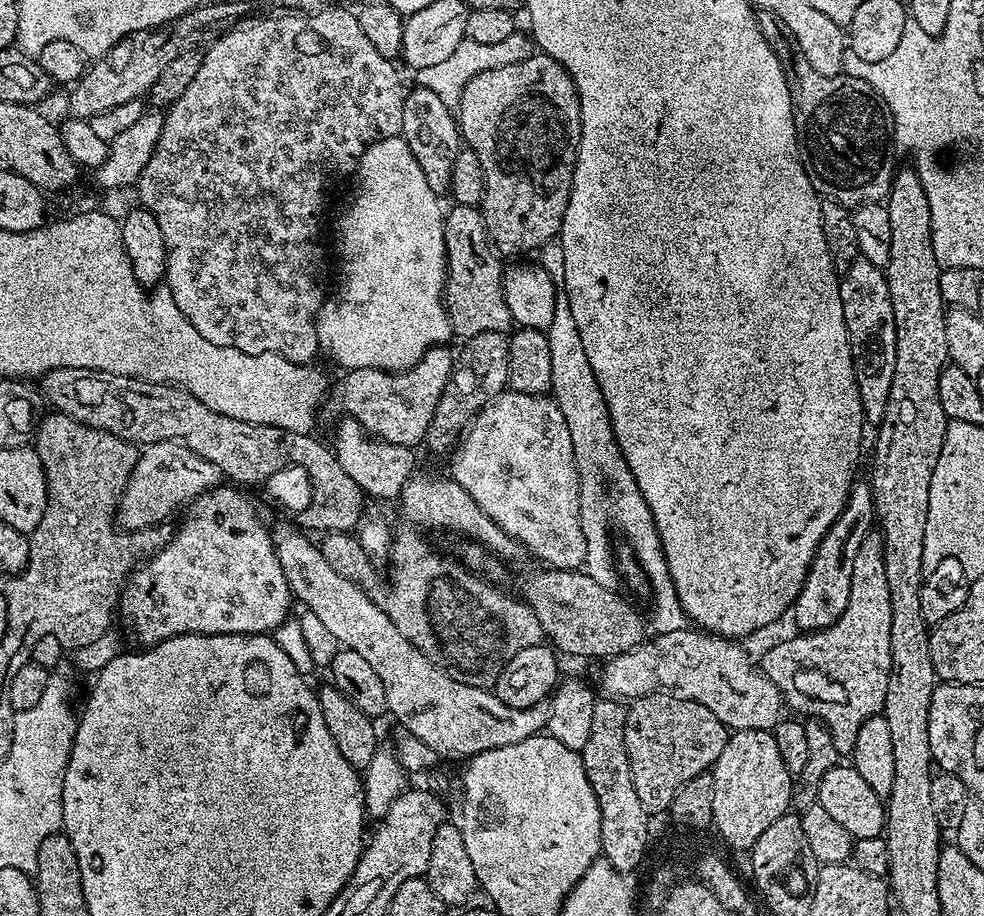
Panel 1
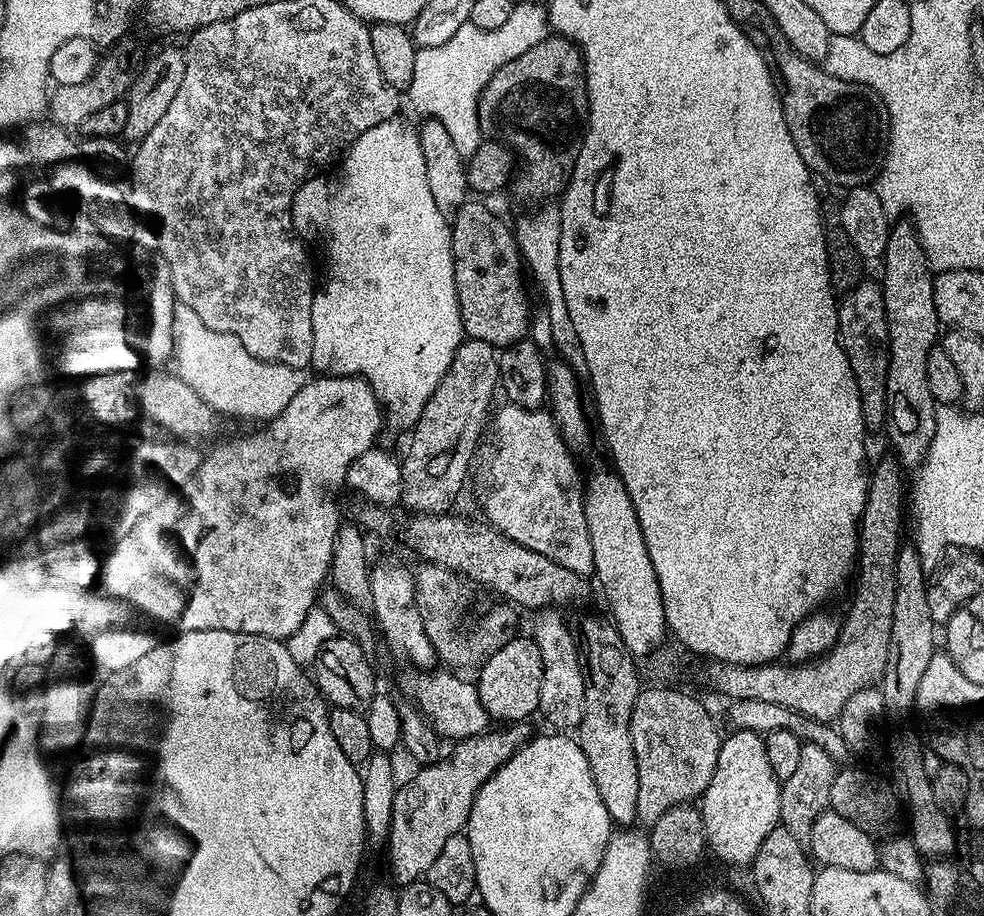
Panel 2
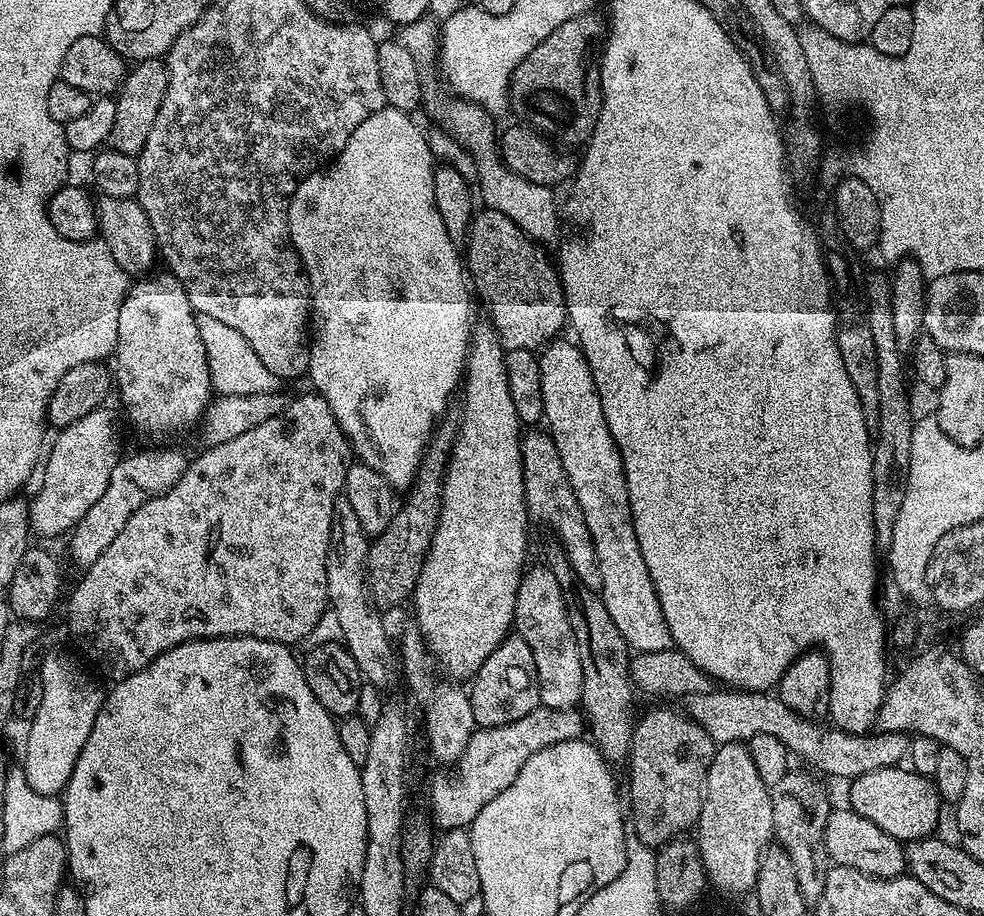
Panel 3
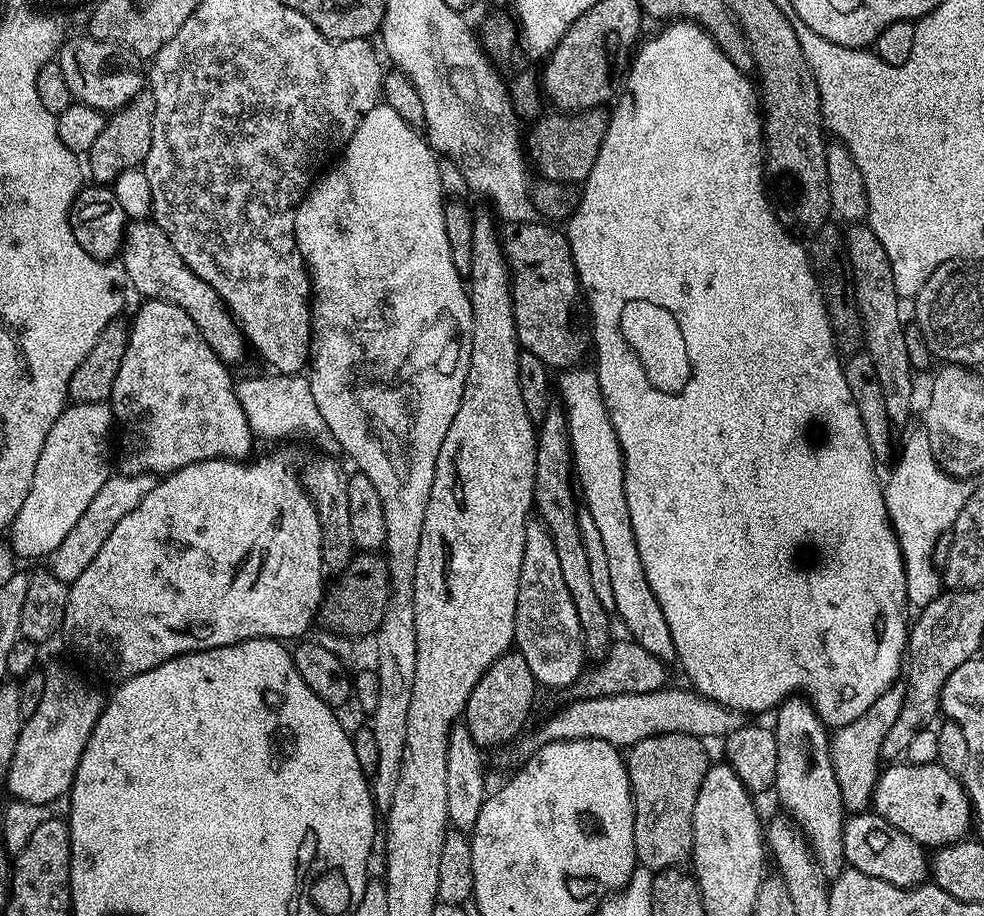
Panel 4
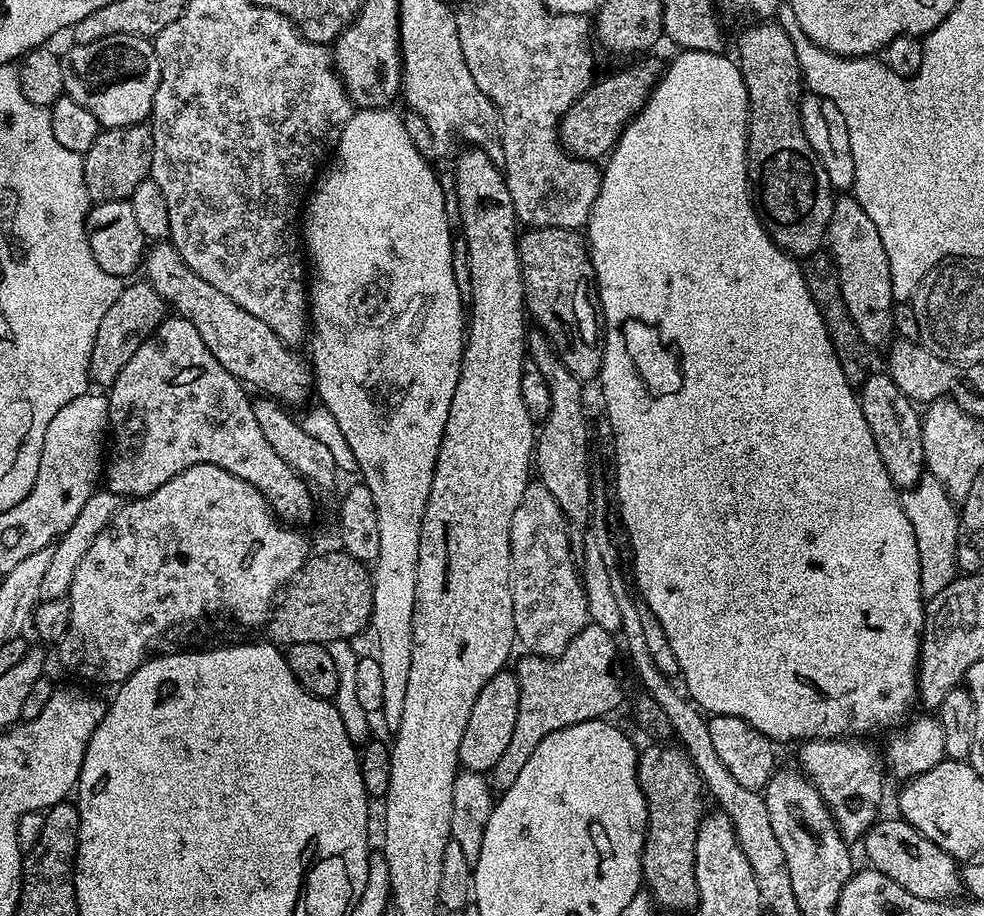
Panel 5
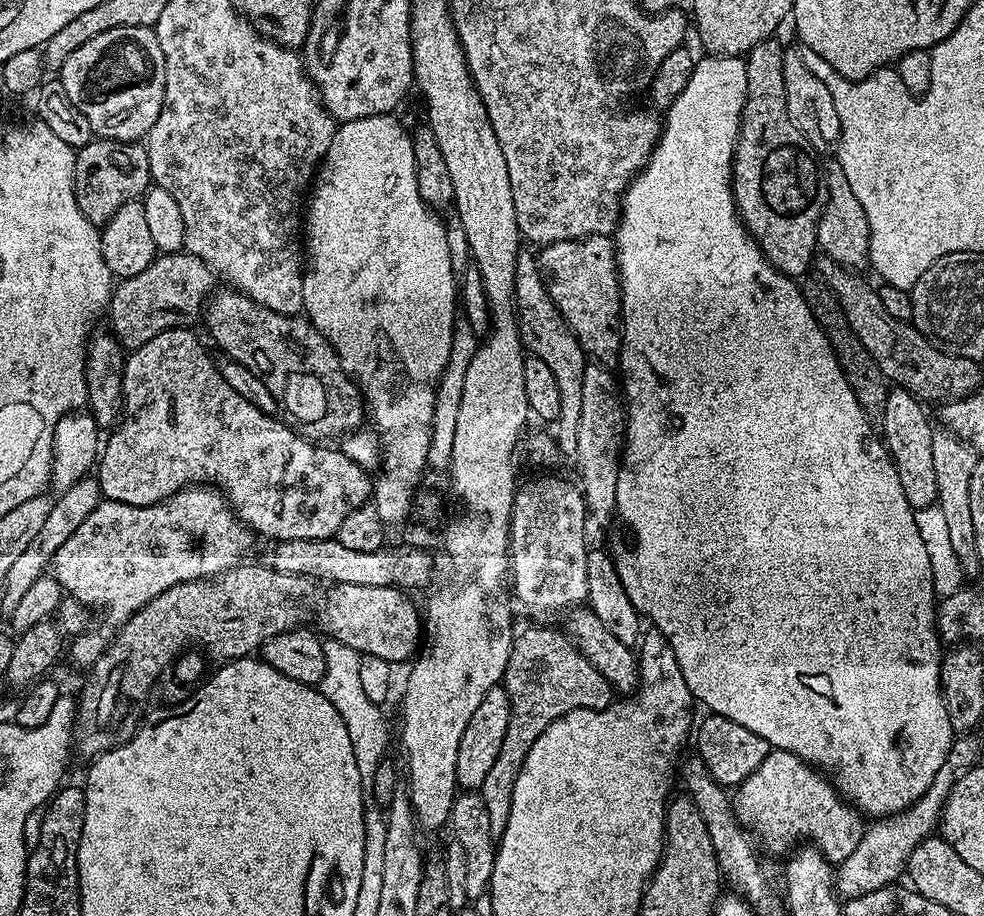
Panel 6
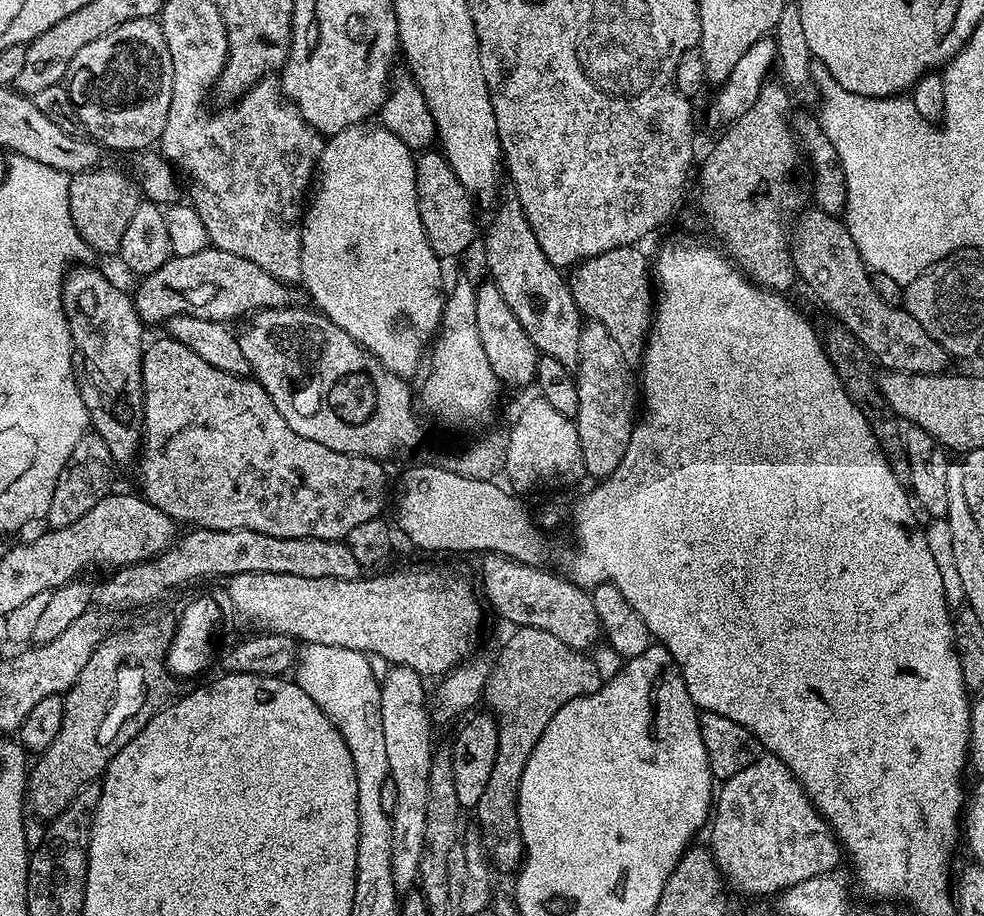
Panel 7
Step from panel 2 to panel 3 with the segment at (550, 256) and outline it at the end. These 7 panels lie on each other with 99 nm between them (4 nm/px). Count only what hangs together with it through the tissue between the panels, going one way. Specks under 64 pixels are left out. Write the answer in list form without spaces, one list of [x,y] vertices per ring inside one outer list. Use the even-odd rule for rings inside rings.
[[[456,102],[460,104],[440,104],[436,108],[436,116],[444,124],[449,124],[451,135],[474,158],[478,185],[478,196],[483,207],[498,210],[498,214],[506,214],[514,226],[518,226],[531,240],[545,242],[556,236],[556,227],[561,227],[562,220],[558,215],[558,200],[552,197],[553,189],[546,184],[535,184],[518,174],[514,174],[500,159],[498,147],[498,128],[492,121],[493,113],[482,104]]]

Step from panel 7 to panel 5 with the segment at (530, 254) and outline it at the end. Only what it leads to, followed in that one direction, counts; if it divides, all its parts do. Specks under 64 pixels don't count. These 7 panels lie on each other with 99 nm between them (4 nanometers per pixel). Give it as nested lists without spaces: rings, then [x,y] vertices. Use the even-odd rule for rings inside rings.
[[[533,330],[527,333],[526,352],[536,363],[538,370],[542,370],[546,386],[550,386],[550,414],[546,414],[536,438],[534,472],[561,506],[568,523],[572,551],[580,554],[584,551],[584,537],[589,535],[588,526],[590,527],[590,521],[593,519],[594,489],[592,464],[588,461],[588,416],[584,413],[585,385],[566,368],[543,332]]]

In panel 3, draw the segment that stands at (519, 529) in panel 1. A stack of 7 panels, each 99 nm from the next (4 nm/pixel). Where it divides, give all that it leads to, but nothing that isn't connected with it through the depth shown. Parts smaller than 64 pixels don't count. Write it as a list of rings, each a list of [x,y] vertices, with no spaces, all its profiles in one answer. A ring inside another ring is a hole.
[[[532,430],[523,437],[522,458],[524,459],[524,501],[528,507],[528,515],[533,521],[545,524],[553,532],[555,539],[564,547],[570,558],[570,566],[574,566],[574,574],[582,578],[582,582],[590,590],[602,590],[602,570],[598,567],[598,550],[594,550],[594,538],[590,538],[590,530],[586,530],[586,522],[582,518],[582,510],[578,506],[578,498],[574,498],[574,490],[570,486],[570,478],[562,468],[562,458],[554,446],[551,435],[547,431]]]

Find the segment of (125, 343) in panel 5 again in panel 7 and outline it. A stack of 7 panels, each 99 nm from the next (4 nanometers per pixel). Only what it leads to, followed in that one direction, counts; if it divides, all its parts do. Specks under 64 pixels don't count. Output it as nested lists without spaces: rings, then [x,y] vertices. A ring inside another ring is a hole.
[[[211,246],[186,257],[172,254],[158,270],[143,277],[140,284],[134,292],[133,304],[137,315],[148,326],[163,325],[180,315],[208,320],[220,316],[225,322],[233,322],[264,308],[291,308],[303,305],[306,300],[299,287],[283,284],[274,274],[266,274],[250,258],[238,258],[238,254]]]

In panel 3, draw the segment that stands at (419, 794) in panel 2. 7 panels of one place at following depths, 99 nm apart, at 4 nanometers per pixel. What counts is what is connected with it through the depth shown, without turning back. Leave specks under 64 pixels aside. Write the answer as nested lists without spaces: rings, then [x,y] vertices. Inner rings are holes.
[[[543,706],[532,710],[524,718],[493,728],[477,727],[466,745],[465,753],[457,761],[449,776],[436,776],[428,788],[428,808],[432,811],[431,823],[437,829],[468,828],[478,818],[482,806],[490,798],[498,798],[514,778],[518,770],[538,750],[546,750],[558,742],[578,740],[585,735],[586,717],[575,707],[550,709]]]

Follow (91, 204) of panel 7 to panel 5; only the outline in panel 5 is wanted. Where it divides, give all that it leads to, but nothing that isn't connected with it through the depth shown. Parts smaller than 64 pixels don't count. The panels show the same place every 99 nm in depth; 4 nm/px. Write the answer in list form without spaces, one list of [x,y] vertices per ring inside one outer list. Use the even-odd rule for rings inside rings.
[[[147,123],[125,128],[105,128],[94,138],[94,146],[83,153],[84,181],[89,201],[126,200],[134,194],[138,182],[152,175],[154,134]]]

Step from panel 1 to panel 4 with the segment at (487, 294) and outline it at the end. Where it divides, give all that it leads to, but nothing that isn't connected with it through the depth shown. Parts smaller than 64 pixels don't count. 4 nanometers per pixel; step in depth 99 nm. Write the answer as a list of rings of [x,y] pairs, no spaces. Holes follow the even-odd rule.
[[[548,222],[536,224],[505,223],[502,228],[500,245],[504,247],[504,257],[512,273],[512,305],[514,306],[514,326],[516,327],[516,340],[521,349],[534,358],[538,358],[549,369],[563,370],[581,363],[584,351],[589,351],[590,340],[586,335],[586,328],[580,325],[580,312],[582,316],[582,289],[580,280],[576,277],[574,262],[570,254],[567,235],[560,232],[559,227]]]

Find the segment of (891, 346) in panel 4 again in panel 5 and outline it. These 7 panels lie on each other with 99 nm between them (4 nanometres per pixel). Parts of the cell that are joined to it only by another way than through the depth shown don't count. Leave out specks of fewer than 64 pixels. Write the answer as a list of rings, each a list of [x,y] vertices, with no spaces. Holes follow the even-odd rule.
[[[844,194],[833,201],[831,220],[825,236],[826,248],[836,266],[843,301],[846,302],[858,334],[868,343],[869,349],[883,349],[893,339],[892,310],[895,300],[890,282],[889,258],[886,255],[878,226],[870,220],[854,196]]]

